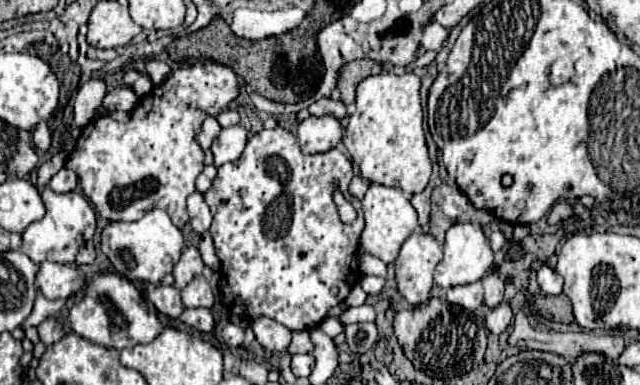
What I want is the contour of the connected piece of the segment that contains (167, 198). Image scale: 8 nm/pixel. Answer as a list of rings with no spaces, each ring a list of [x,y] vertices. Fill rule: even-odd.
[[[194,63],[188,67],[178,67],[168,73],[168,77],[158,85],[158,95],[150,91],[138,99],[130,119],[118,123],[112,117],[92,119],[80,133],[76,147],[72,149],[66,167],[78,175],[80,187],[90,203],[96,207],[102,219],[114,221],[138,221],[146,211],[160,207],[168,211],[172,223],[182,229],[188,223],[186,199],[194,193],[194,181],[204,169],[204,151],[200,149],[196,135],[206,117],[216,117],[216,111],[224,111],[240,95],[238,75],[220,63]]]

